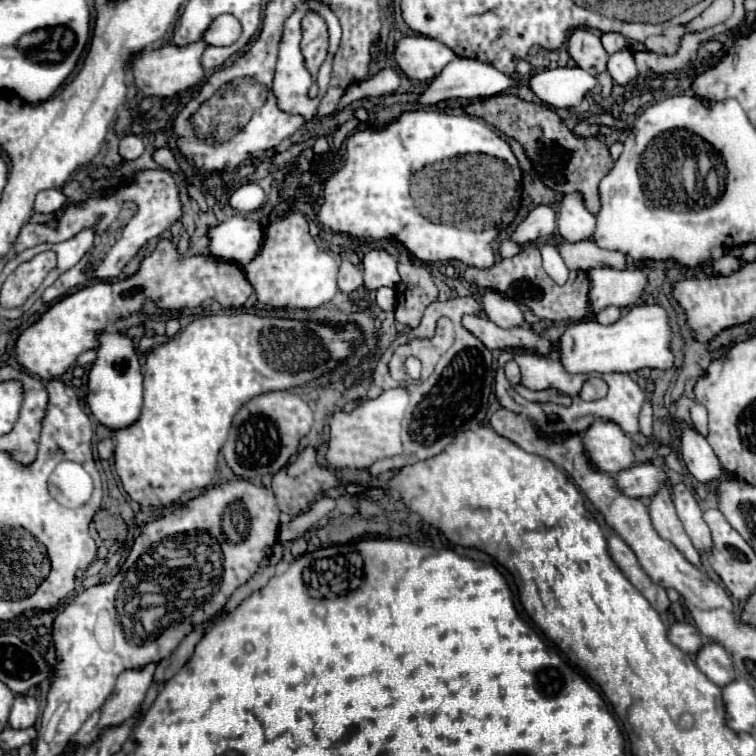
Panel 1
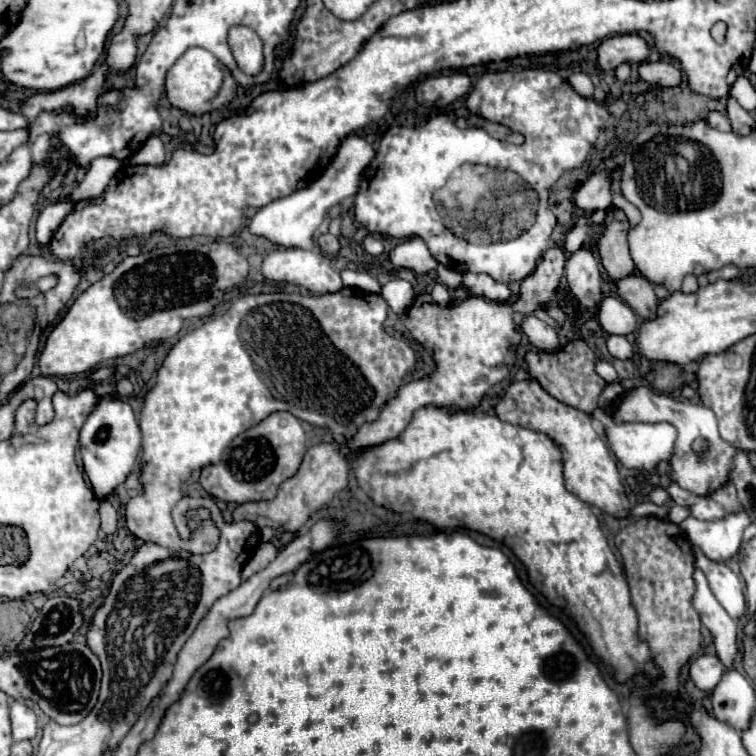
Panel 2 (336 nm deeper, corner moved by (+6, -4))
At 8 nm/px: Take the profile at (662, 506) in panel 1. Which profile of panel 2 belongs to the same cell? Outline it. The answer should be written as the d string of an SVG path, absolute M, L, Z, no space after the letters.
M697 568L693 572L695 580L695 594L693 594L693 608L699 612L701 624L711 630L715 636L717 656L725 666L733 664L737 654L737 622L725 612L725 608L713 596L705 574Z

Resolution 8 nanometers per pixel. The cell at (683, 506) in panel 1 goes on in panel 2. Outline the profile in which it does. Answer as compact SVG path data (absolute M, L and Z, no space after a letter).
M693 546L695 566L703 570L707 576L709 588L719 600L719 604L729 612L731 618L739 618L745 614L745 596L743 596L743 580L739 574L735 574L727 564L715 562L707 558L699 546Z

